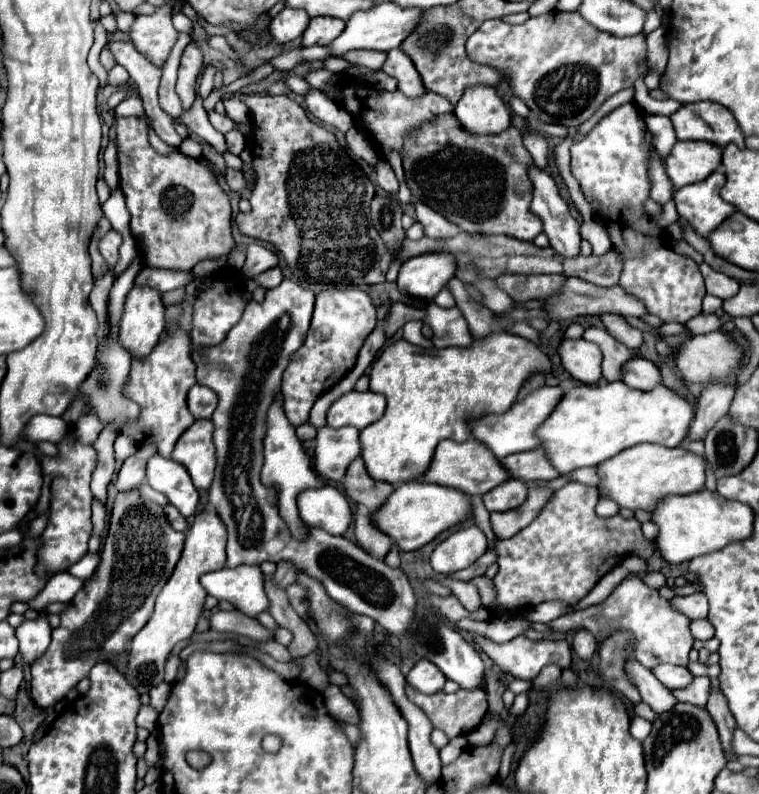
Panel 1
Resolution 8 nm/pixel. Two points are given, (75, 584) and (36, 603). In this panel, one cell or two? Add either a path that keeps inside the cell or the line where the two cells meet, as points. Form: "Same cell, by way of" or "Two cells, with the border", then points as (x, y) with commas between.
Same cell, by way of (56, 583)

